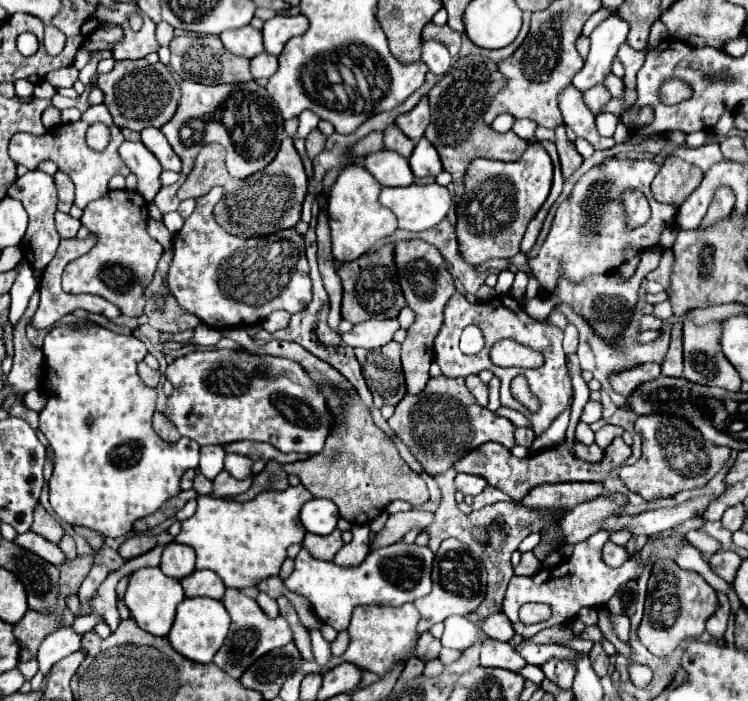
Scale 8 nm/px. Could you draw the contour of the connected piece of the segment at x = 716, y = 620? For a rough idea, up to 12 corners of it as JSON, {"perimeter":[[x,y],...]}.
{"perimeter":[[721,591],[719,609],[705,627],[717,641],[723,641],[729,619],[729,601]]}

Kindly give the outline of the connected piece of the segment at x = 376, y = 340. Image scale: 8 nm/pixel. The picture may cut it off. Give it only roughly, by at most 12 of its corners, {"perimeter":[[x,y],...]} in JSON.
{"perimeter":[[397,319],[353,325],[341,339],[349,347],[377,349],[389,343]]}

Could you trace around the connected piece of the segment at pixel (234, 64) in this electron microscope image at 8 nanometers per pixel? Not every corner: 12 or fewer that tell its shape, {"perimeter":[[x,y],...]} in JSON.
{"perimeter":[[175,37],[171,69],[205,85],[251,81],[219,37]]}

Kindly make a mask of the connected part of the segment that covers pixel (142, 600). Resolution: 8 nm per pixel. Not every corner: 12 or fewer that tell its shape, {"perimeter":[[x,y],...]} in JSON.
{"perimeter":[[155,569],[129,577],[125,605],[137,625],[165,637],[185,599]]}

